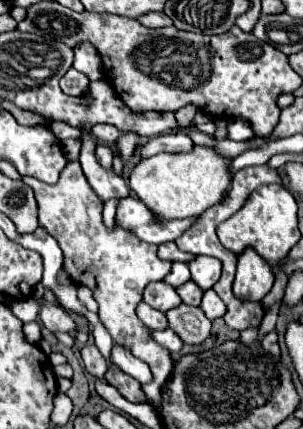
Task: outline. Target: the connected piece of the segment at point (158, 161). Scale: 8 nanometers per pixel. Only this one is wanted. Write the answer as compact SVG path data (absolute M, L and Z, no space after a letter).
M195 146L193 152L187 154L155 154L151 158L141 160L129 176L129 190L161 220L179 220L179 218L189 218L189 216L199 216L203 214L209 206L217 204L221 200L221 194L229 188L231 176L227 172L229 160L217 158L213 150Z

